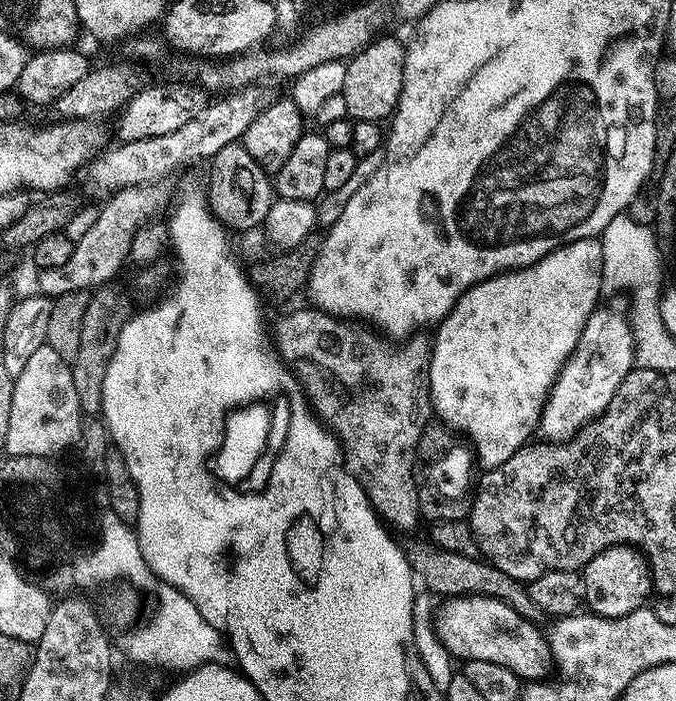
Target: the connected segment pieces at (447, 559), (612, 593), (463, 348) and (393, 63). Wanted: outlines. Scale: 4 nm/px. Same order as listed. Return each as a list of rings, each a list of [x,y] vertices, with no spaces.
[[[412,540],[406,544],[406,555],[408,564],[418,577],[419,583],[421,580],[430,591],[437,592],[440,598],[489,596],[495,600],[506,602],[506,606],[510,606],[515,612],[522,614],[534,625],[539,625],[545,619],[544,612],[535,604],[534,598],[530,598],[527,587],[521,581],[510,578],[510,574],[498,570],[483,558],[446,552],[431,542],[423,544],[420,540]]]
[[[618,544],[599,552],[582,569],[584,578],[584,604],[597,616],[616,618],[638,610],[648,595],[654,592],[654,576],[641,549]]]
[[[594,236],[582,238],[555,248],[530,266],[501,272],[499,276],[474,285],[456,299],[448,317],[440,321],[432,340],[428,375],[432,407],[435,415],[440,415],[445,420],[441,421],[453,433],[468,435],[467,443],[481,469],[502,466],[506,458],[533,439],[552,383],[578,346],[578,338],[590,314],[601,303],[601,282],[602,246],[599,239]]]
[[[382,36],[373,39],[362,51],[347,61],[348,69],[343,94],[346,98],[346,110],[353,121],[387,121],[396,111],[400,101],[406,48],[394,37]]]

